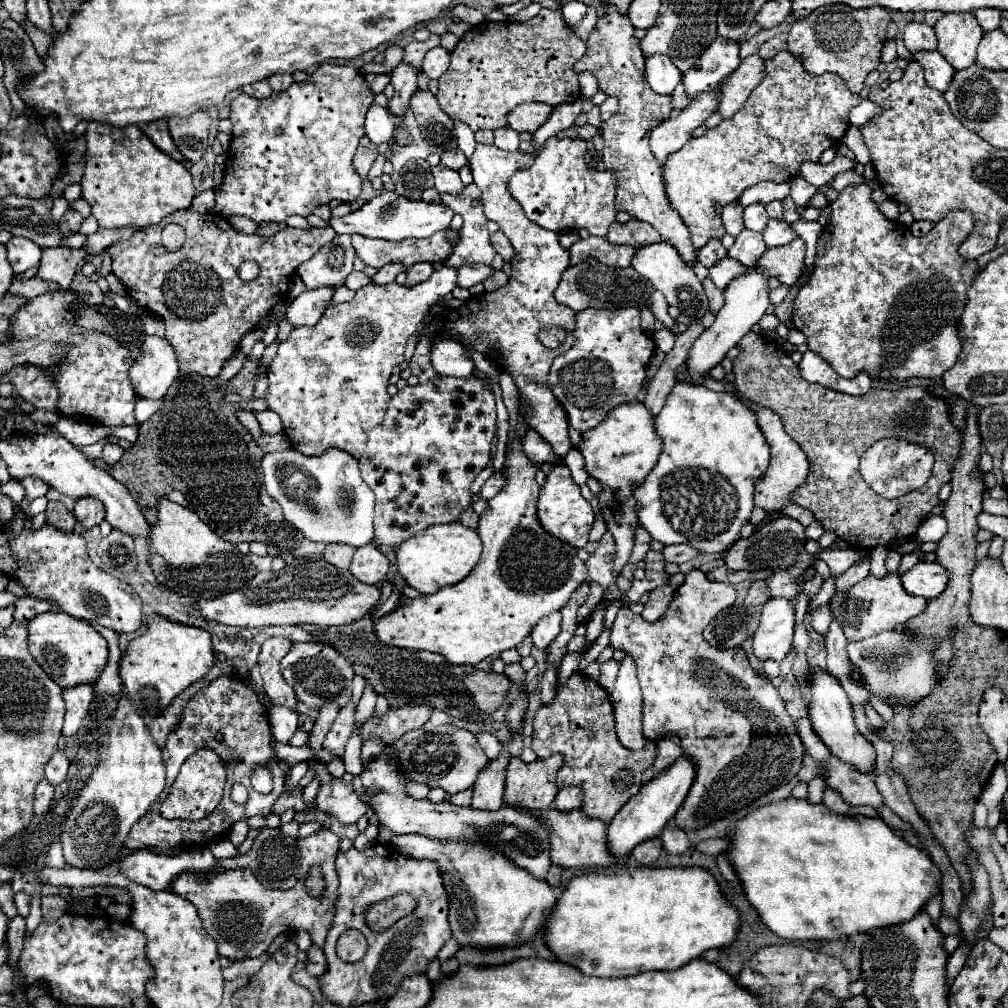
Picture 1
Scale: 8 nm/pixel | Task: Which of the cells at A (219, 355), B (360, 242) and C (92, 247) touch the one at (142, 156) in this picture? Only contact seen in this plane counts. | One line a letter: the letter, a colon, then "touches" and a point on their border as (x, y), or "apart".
A: touches (163, 218)
B: apart
C: touches (118, 228)

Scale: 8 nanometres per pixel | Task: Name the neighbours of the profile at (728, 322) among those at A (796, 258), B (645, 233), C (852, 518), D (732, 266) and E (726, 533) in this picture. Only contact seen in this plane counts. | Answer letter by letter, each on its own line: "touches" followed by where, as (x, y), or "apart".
A: touches (763, 271)
B: apart
C: touches (742, 337)
D: touches (734, 278)
E: touches (693, 382)

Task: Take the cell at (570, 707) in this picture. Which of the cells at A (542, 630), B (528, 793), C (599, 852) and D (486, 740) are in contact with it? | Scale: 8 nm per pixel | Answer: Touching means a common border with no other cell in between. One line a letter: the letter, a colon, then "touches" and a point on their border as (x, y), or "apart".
A: apart
B: touches (559, 768)
C: touches (592, 817)
D: apart

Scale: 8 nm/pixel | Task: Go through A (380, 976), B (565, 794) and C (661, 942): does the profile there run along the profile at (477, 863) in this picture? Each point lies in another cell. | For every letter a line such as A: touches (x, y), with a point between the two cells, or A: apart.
A: touches (441, 875)
B: apart
C: touches (551, 912)

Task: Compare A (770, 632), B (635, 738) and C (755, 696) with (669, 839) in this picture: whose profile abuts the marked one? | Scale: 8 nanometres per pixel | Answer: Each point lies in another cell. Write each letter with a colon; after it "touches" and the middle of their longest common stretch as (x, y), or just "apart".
A: apart
B: apart
C: touches (679, 828)

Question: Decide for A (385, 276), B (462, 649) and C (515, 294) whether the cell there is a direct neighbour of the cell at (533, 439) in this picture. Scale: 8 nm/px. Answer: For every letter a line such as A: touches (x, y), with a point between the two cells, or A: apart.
A: apart
B: touches (523, 452)
C: touches (545, 441)

